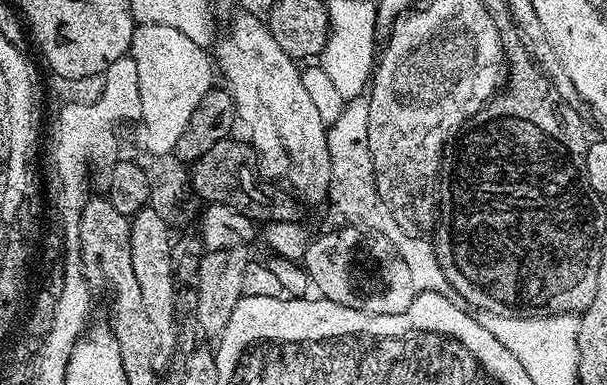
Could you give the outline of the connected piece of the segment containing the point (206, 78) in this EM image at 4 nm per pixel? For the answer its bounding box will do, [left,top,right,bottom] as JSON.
[129,25,213,156]

